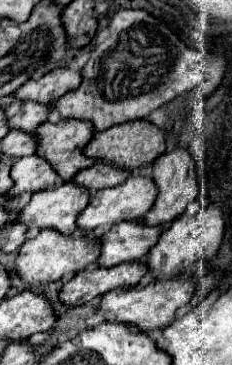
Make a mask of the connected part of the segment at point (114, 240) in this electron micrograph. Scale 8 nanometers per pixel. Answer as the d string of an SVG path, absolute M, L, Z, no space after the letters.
M140 221L116 223L108 233L100 237L98 267L114 267L124 261L140 261L148 253L148 247L156 243L164 227L144 227Z

